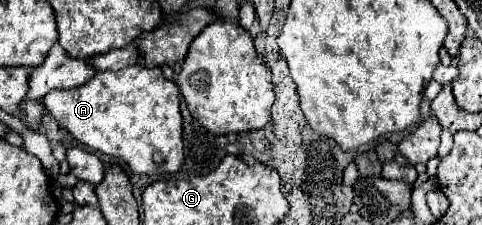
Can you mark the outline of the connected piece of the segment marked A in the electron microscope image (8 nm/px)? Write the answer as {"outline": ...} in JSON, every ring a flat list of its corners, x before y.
{"outline":[[134,64,118,72,98,72,92,80,72,90,52,90,42,98,42,104,78,142,90,150,100,150,122,160,134,174,172,174,178,172,184,164,178,92,178,86,162,76,162,68,146,68,142,64]]}

